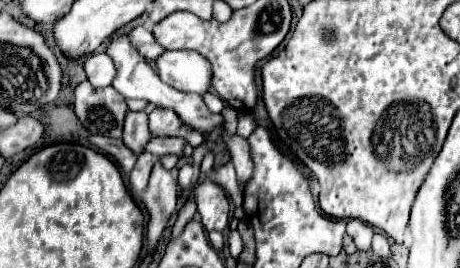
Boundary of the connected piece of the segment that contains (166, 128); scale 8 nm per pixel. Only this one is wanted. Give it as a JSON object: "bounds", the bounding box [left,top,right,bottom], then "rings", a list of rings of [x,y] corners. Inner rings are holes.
{"bounds":[148,108,204,146],"rings":[[[154,108],[150,114],[148,114],[148,128],[150,128],[150,134],[152,136],[178,136],[178,138],[184,138],[188,140],[190,146],[200,146],[204,142],[204,136],[202,134],[196,134],[194,130],[188,130],[180,118],[168,110],[168,108]]]}

